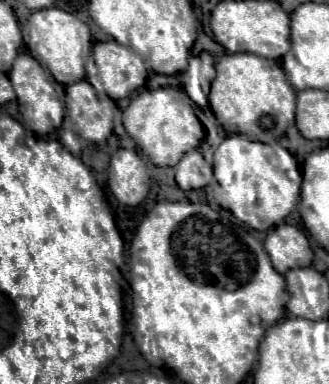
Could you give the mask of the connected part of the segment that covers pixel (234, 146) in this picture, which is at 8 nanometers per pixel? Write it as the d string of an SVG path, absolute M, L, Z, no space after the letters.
M231 135L217 147L217 151L213 151L211 163L205 162L212 166L215 173L212 180L217 179L202 187L209 206L215 211L221 211L223 208L219 202L222 202L221 198L225 199L225 209L229 209L245 229L268 231L282 223L299 201L302 163L280 144L271 147L259 141L249 141L241 135Z

